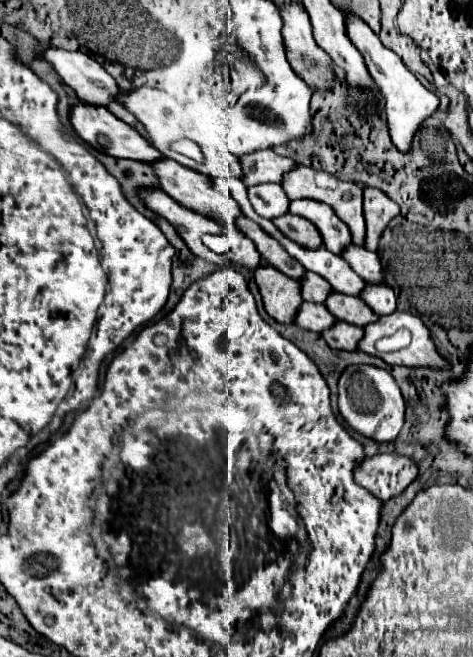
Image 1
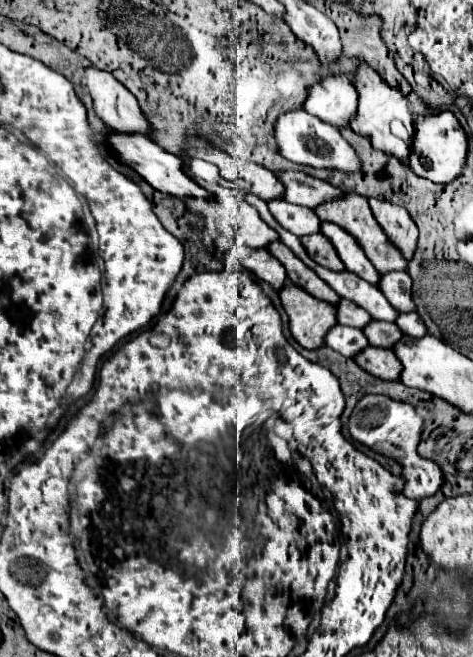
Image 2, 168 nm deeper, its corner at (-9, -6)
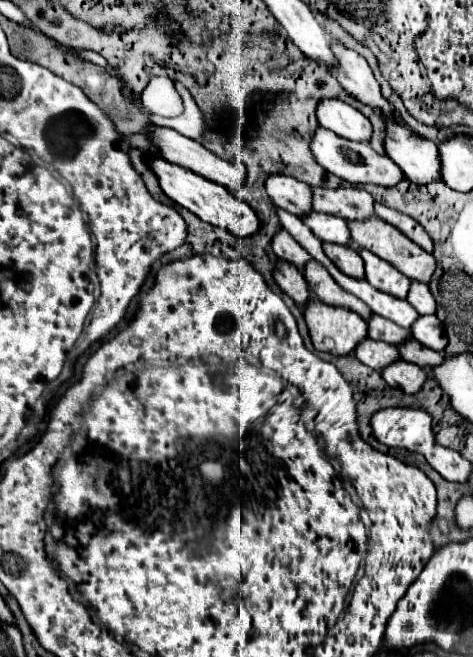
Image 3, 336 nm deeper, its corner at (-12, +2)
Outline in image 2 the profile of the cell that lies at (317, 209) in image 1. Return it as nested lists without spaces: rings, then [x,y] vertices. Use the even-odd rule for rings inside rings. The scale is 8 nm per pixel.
[[[321,221],[321,233],[333,243],[339,259],[345,263],[349,271],[357,273],[373,285],[379,283],[377,269],[373,269],[371,261],[365,257],[361,245],[357,245],[357,239],[351,233],[345,233],[345,229],[337,229],[337,225],[329,225],[329,221]]]

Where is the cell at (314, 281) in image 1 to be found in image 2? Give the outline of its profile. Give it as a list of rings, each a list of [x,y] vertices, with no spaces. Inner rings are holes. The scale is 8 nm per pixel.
[[[339,299],[339,303],[335,305],[335,309],[337,309],[337,321],[341,325],[363,329],[371,321],[369,313],[365,313],[365,309],[361,309],[359,305],[353,305],[353,301]]]

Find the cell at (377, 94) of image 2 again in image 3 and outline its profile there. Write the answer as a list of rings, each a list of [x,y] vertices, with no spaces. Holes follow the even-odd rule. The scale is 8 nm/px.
[[[396,115],[396,121],[384,119],[386,125],[386,153],[404,169],[406,177],[416,185],[442,181],[438,145],[412,133],[412,129]]]

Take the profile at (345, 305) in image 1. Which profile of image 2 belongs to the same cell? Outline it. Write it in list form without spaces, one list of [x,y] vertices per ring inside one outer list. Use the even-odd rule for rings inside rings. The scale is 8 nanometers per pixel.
[[[373,319],[369,323],[369,327],[363,329],[363,333],[371,345],[385,347],[385,349],[389,349],[393,343],[397,343],[403,337],[401,329],[395,323],[389,325],[387,321],[373,321]]]

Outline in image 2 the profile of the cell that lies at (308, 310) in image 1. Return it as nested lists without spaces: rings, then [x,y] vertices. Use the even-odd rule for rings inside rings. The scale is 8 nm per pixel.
[[[333,325],[333,329],[325,335],[325,345],[335,349],[337,353],[341,355],[347,355],[347,357],[355,357],[361,347],[365,349],[367,347],[367,337],[363,335],[363,331],[359,329],[349,329],[345,325]]]

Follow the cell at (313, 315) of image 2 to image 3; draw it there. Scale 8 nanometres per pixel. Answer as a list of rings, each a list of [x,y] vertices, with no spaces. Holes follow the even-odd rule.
[[[310,301],[304,307],[304,319],[314,347],[336,357],[354,353],[354,349],[368,339],[364,319],[348,309]]]

